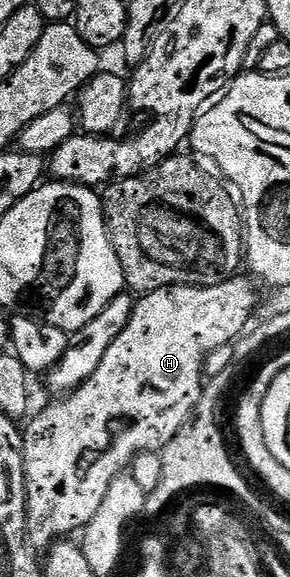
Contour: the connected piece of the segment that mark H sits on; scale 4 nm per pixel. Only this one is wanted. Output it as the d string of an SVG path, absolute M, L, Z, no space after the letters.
M235 275L219 285L170 285L167 289L157 289L151 293L143 293L135 300L132 319L128 319L128 327L124 327L124 331L120 331L120 336L116 338L116 343L112 343L112 347L108 347L104 359L100 359L100 367L96 367L96 371L92 371L92 375L79 389L73 389L71 393L54 399L58 401L52 402L47 409L40 410L38 414L35 412L29 418L29 421L31 420L30 426L25 426L22 438L22 454L24 455L24 471L26 472L26 527L30 543L35 550L49 550L59 539L69 538L74 535L70 533L84 528L86 524L89 526L99 516L97 513L101 511L102 504L105 501L107 504L112 493L112 486L115 484L113 481L121 473L123 476L129 470L134 456L137 453L157 453L161 451L180 431L180 427L186 425L187 421L194 416L194 410L197 409L198 401L202 398L204 388L203 369L206 357L216 351L218 347L224 347L225 344L238 341L237 337L245 331L246 324L250 321L250 312L257 305L258 297L254 294L253 287L242 278L242 275Z

